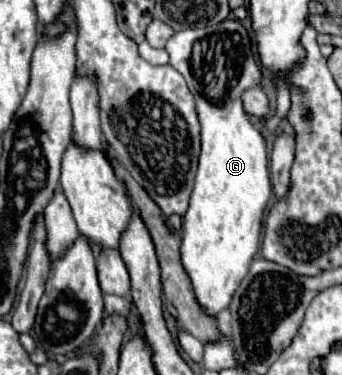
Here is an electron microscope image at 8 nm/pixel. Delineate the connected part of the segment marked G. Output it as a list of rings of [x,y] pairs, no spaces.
[[[225,19],[219,25],[207,29],[179,31],[167,41],[165,51],[171,57],[169,63],[185,77],[189,91],[195,95],[201,121],[201,155],[195,175],[195,187],[189,199],[189,209],[183,217],[181,263],[193,283],[195,299],[201,305],[203,313],[215,317],[219,311],[229,307],[239,281],[243,281],[243,277],[247,275],[247,269],[259,249],[263,209],[271,197],[265,139],[261,137],[259,129],[247,119],[247,113],[241,105],[243,89],[259,83],[261,69],[255,65],[253,45],[245,27],[235,19]]]

